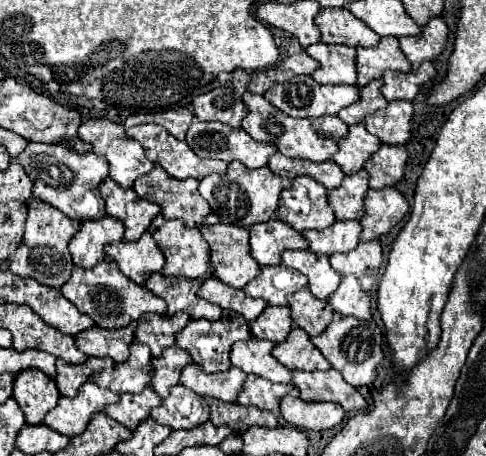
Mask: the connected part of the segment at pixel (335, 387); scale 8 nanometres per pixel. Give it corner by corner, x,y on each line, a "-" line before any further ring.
295,370
293,372
293,386
299,388
301,400
305,400
305,402
335,402
335,404
341,404
345,412
367,410
365,398
359,394
357,388
347,384
337,370
327,370
327,372
301,372
301,370

